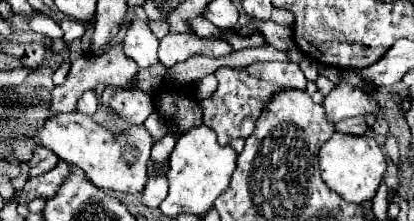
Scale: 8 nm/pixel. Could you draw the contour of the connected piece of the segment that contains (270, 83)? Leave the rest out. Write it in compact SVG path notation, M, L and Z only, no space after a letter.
M273 62L271 66L245 66L245 68L219 68L215 72L219 86L217 90L201 102L203 122L215 130L217 142L227 146L233 138L249 138L255 130L257 118L263 114L265 104L283 90L305 90L307 78L301 68L293 62Z

